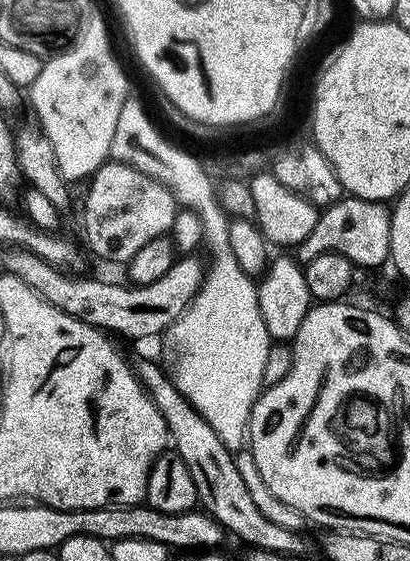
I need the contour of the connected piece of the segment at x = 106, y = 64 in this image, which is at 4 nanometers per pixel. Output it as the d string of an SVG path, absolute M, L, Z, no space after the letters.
M92 17L81 36L67 49L44 61L29 93L39 117L38 125L53 146L60 176L71 184L75 184L78 178L90 179L111 158L117 116L121 116L121 108L129 97L127 74L111 51L106 24Z

